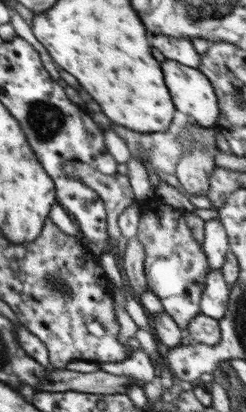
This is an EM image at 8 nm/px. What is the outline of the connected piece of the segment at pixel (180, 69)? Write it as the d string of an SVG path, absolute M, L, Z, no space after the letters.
M164 61L162 63L162 71L164 71L164 79L166 85L172 93L174 105L176 109L181 111L186 117L190 125L215 128L219 120L220 108L219 101L212 87L211 81L199 69L176 63L176 61Z

